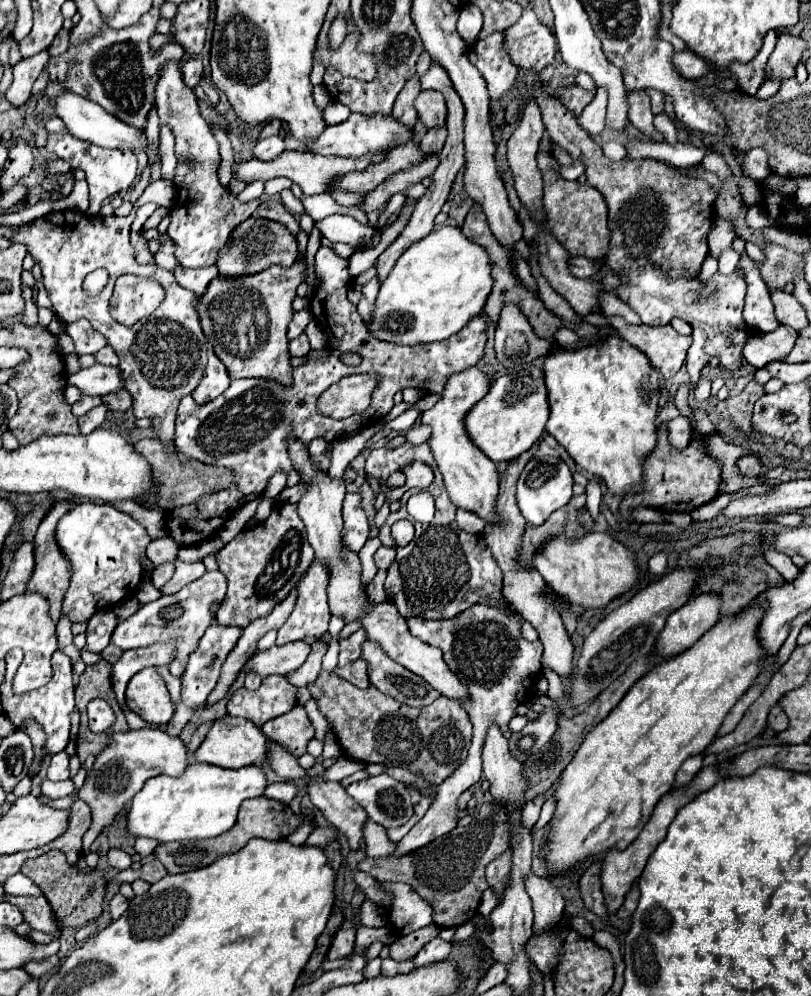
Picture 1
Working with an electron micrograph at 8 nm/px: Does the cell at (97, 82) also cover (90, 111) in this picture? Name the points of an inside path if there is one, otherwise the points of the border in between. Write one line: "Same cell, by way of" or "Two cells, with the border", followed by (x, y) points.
Two cells, with the border (65, 89), (88, 98), (88, 100), (92, 100), (96, 104), (100, 104), (106, 112), (111, 112), (116, 118), (126, 121), (126, 124), (144, 129)

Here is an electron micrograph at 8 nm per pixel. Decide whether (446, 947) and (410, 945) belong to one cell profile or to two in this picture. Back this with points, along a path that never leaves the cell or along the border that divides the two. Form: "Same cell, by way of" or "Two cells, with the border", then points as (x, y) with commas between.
Two cells, with the border (413, 959), (430, 940), (438, 936)

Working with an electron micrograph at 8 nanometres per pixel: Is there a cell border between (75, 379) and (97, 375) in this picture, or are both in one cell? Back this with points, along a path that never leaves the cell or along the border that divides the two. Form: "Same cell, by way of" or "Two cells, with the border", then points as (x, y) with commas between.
Same cell, by way of (87, 378)

